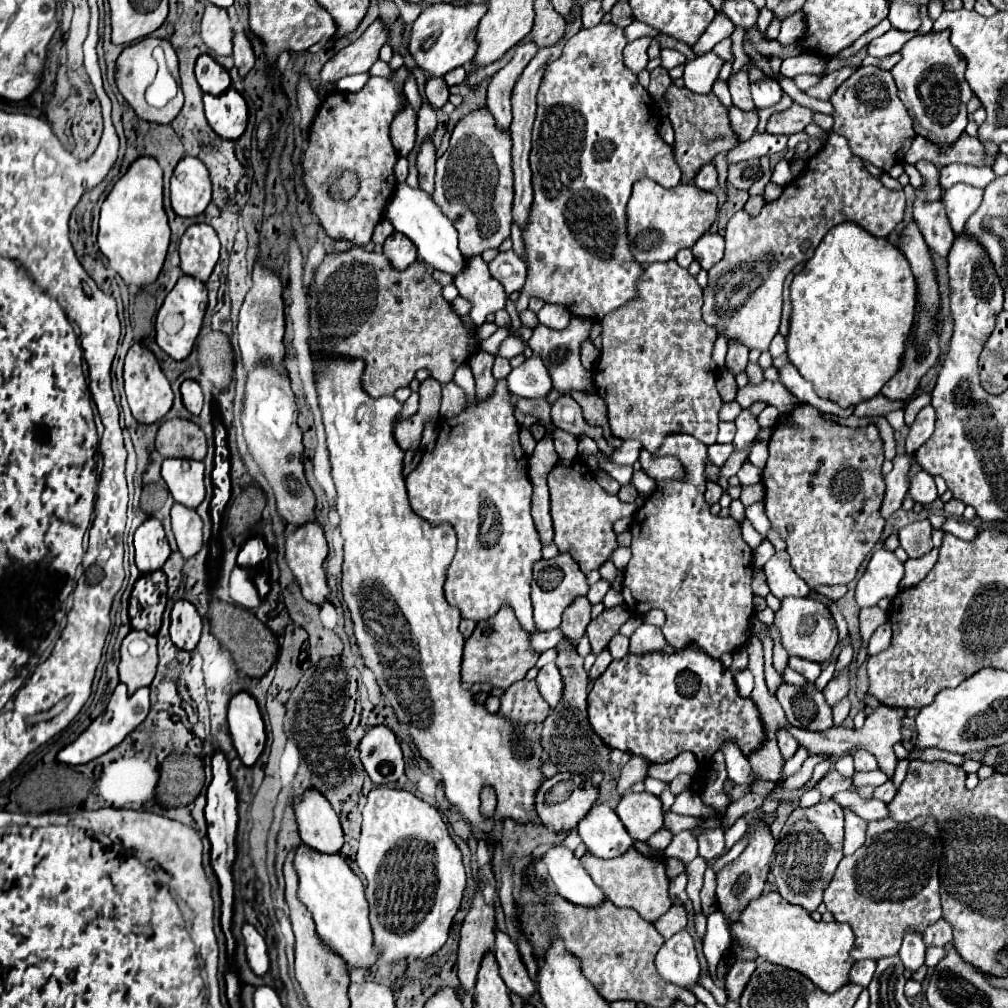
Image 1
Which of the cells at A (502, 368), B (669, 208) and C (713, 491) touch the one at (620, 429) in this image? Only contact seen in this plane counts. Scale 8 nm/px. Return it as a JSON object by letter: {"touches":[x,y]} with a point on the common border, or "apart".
{"A":"apart","B":{"touches":[658,262]},"C":"apart"}

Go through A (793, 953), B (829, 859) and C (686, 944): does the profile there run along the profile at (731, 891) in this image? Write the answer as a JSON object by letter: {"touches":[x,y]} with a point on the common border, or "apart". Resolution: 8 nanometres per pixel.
{"A":{"touches":[746,906]},"B":{"touches":[771,859]},"C":"apart"}

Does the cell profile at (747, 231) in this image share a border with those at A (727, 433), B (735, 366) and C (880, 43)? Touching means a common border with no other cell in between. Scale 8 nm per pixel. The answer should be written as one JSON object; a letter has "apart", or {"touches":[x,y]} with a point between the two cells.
{"A":"apart","B":{"touches":[741,344]},"C":"apart"}

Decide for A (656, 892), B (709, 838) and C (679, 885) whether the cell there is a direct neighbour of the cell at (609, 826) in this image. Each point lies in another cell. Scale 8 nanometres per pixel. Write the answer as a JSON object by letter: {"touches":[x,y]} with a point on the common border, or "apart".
{"A":{"touches":[608,858]},"B":"apart","C":"apart"}

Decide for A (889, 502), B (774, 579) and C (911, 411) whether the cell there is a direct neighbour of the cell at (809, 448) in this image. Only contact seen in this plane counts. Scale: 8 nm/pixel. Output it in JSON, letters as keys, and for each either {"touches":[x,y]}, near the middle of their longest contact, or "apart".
{"A":{"touches":[882,498]},"B":{"touches":[796,572]},"C":"apart"}

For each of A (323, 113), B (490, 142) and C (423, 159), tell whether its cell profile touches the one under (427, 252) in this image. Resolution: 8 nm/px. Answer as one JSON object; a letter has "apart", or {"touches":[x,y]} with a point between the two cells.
{"A":{"touches":[387,200]},"B":{"touches":[452,225]},"C":{"touches":[424,191]}}

